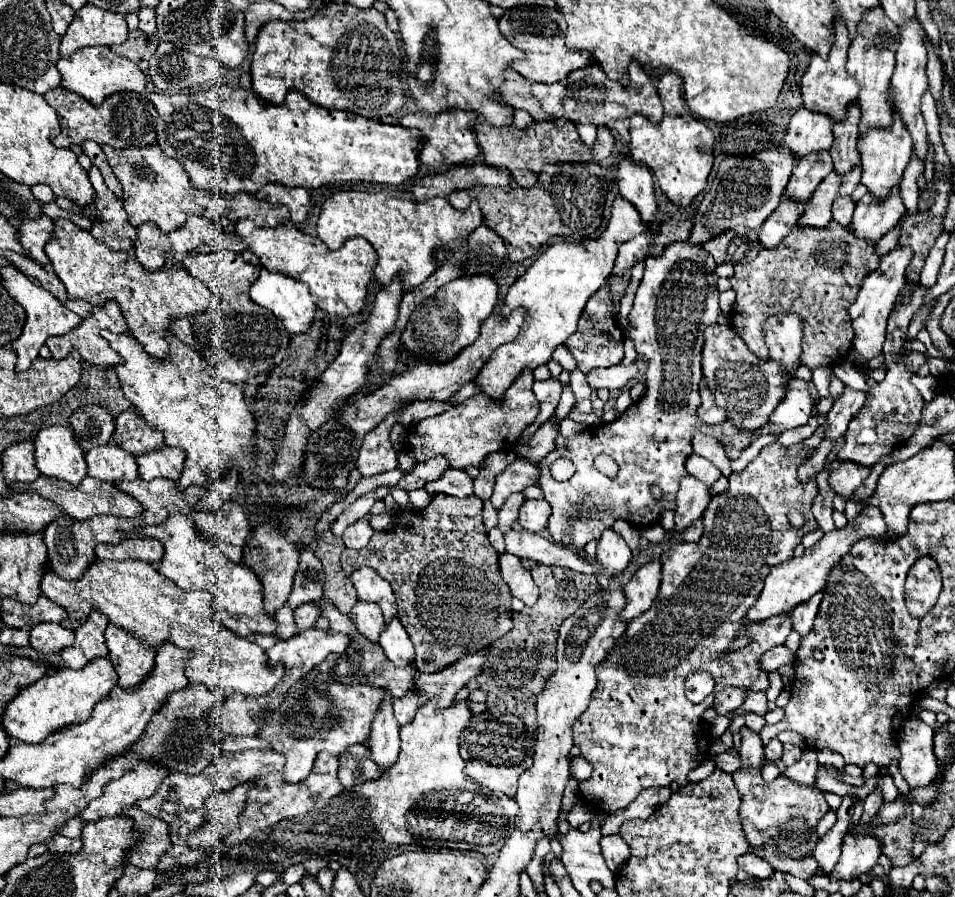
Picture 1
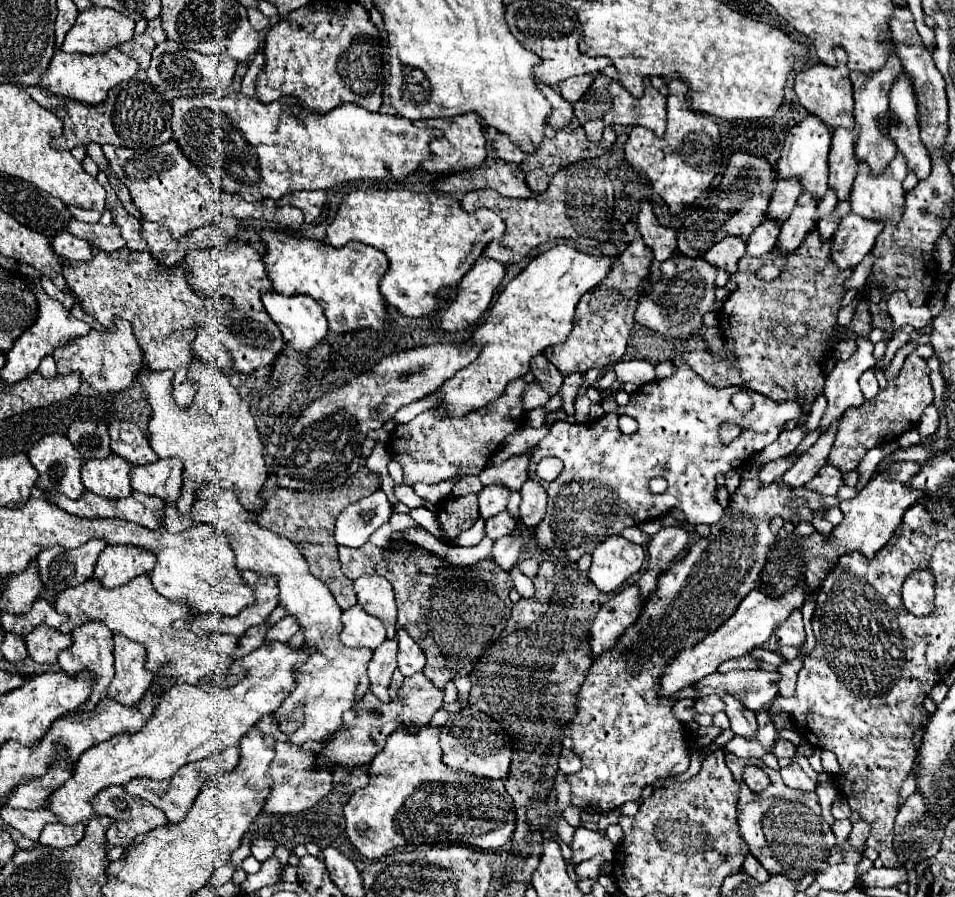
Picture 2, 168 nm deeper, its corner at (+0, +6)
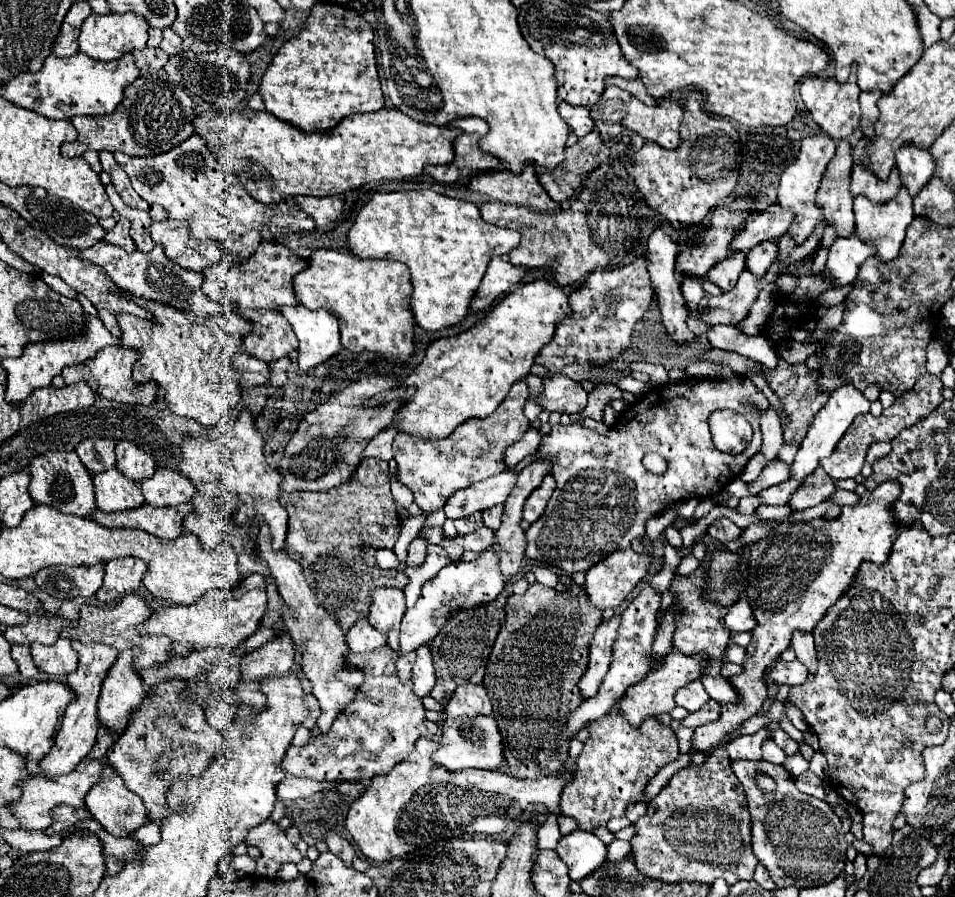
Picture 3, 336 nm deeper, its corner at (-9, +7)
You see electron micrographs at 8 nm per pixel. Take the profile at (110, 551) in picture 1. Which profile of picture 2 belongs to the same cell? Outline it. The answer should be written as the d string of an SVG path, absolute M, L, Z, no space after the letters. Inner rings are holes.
M105 546L95 564L95 578L107 588L117 588L127 584L131 578L151 572L157 558L141 546Z

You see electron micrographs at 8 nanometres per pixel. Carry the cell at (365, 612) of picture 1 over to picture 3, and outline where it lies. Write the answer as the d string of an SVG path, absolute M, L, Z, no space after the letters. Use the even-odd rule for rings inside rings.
M358 619L356 625L346 631L346 645L354 653L368 653L386 645L386 635L376 631L366 619Z

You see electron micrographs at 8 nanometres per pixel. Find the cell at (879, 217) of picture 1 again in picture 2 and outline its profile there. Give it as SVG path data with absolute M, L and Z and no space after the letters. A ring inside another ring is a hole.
M849 212L833 234L833 260L841 268L857 266L875 246L881 230L881 222L869 222L869 218L861 218L859 214Z

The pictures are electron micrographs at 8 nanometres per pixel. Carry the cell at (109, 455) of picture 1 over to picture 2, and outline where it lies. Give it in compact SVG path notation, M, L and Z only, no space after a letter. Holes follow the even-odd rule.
M109 454L107 458L87 460L81 466L81 478L87 490L105 498L125 498L131 494L129 462Z

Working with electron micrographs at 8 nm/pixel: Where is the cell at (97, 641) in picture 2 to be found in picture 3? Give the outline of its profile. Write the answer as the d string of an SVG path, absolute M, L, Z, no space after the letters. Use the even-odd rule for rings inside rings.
M74 641L72 647L78 653L78 669L68 675L68 687L72 689L74 699L70 701L70 705L64 711L62 725L54 737L52 751L40 763L46 777L72 773L76 769L76 765L90 753L90 749L96 741L96 731L100 727L98 717L96 717L98 693L100 693L100 687L102 687L102 681L104 681L108 669L114 665L114 661L118 657L118 651L110 645L82 645L82 643Z

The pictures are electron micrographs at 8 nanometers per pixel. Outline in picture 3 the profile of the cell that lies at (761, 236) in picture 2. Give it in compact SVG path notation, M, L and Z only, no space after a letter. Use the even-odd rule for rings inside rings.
M766 241L746 253L746 269L756 277L764 277L766 269L770 269L774 259L776 259L776 241Z

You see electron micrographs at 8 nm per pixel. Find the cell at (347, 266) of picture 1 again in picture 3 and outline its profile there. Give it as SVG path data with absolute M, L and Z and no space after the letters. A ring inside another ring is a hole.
M314 249L308 269L294 277L294 291L298 303L306 309L326 309L340 317L342 345L352 353L374 351L386 361L406 363L414 353L414 313L410 309L410 273L406 265L388 259L360 259L352 253L338 253L330 249Z

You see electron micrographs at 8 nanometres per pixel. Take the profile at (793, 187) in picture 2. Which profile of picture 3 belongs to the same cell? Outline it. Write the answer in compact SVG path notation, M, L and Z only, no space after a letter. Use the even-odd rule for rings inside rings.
M778 203L772 205L772 215L754 213L750 217L750 221L746 221L746 225L742 225L742 229L738 231L738 237L734 237L734 241L730 243L730 249L746 253L752 247L760 245L762 241L776 239L788 231L788 225L792 219L794 219L792 213L784 211Z

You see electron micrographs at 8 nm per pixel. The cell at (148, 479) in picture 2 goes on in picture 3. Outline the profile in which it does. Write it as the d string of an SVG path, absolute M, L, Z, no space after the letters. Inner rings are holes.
M158 469L150 479L142 481L140 491L146 503L152 507L172 507L188 503L196 493L192 481L170 469Z

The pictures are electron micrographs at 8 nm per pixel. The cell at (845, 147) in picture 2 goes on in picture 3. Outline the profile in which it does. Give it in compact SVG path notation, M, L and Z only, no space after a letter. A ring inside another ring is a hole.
M838 141L836 155L828 163L826 175L818 189L818 207L822 207L822 219L836 229L836 237L848 237L854 229L854 211L850 195L852 173L852 149L850 143Z

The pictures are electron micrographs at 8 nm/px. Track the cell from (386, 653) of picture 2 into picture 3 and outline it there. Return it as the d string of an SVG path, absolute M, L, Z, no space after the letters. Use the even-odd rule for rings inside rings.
M494 551L482 553L482 557L474 563L450 563L440 569L440 573L422 585L422 593L412 609L406 609L402 627L400 627L400 651L398 655L406 655L416 651L420 645L428 645L446 625L448 617L458 609L470 609L478 605L486 605L494 601L504 589L504 579L498 569L498 555Z

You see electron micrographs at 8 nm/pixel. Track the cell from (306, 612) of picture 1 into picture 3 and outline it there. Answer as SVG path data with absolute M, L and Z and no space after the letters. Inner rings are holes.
M284 635L278 641L268 641L260 649L248 653L240 661L240 677L242 681L254 681L254 677L268 675L284 675L294 669L294 653L290 637Z

